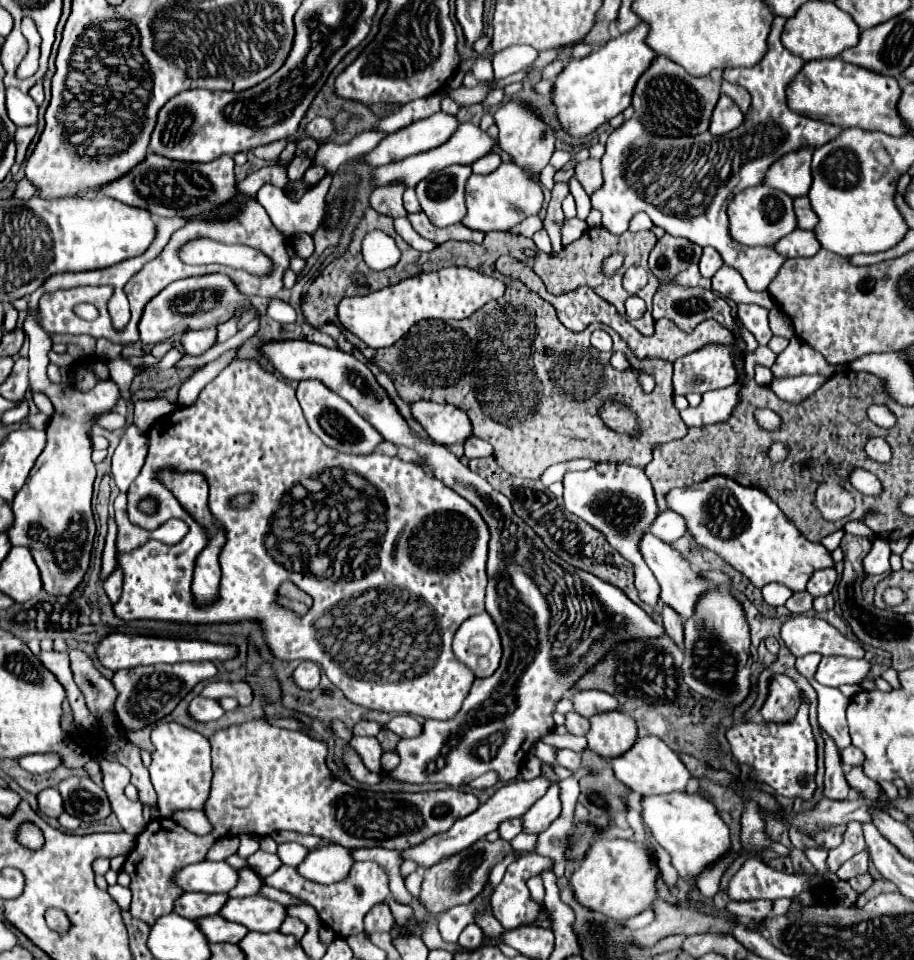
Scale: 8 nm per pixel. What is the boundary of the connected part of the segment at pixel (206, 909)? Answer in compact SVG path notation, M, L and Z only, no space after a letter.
M182 893L174 901L174 913L186 919L196 919L196 917L206 917L206 915L216 915L220 911L220 905L228 895L210 895L210 893Z

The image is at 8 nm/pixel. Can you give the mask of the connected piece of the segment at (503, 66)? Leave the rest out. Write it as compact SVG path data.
M514 45L514 47L508 47L500 53L496 53L492 57L494 79L502 79L502 77L508 77L516 71L526 69L536 57L538 57L538 51L528 45Z

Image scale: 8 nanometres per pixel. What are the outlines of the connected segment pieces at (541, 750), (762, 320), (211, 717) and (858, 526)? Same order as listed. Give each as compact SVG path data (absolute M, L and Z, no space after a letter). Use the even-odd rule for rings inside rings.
M536 743L534 745L534 755L542 761L543 773L554 773L554 767L557 765L556 759L554 759L554 747L544 745L544 743Z
M737 304L736 317L740 323L756 337L758 345L768 345L772 339L772 331L768 327L768 310L757 304Z
M194 697L190 707L188 707L188 715L194 721L200 723L208 723L208 721L216 721L224 715L224 709L220 707L220 703L216 699L206 699L206 697Z
M862 520L852 521L850 523L847 523L844 527L844 530L852 535L857 535L857 536L866 537L868 539L872 539L872 543L874 543L873 532L864 524Z

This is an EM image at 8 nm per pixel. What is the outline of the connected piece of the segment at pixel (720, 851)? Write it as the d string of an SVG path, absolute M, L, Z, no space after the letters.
M678 791L670 795L642 797L640 815L644 825L650 829L654 841L672 857L672 865L678 875L690 883L694 883L698 873L702 873L708 865L730 851L728 825L720 819L716 807L698 793Z

